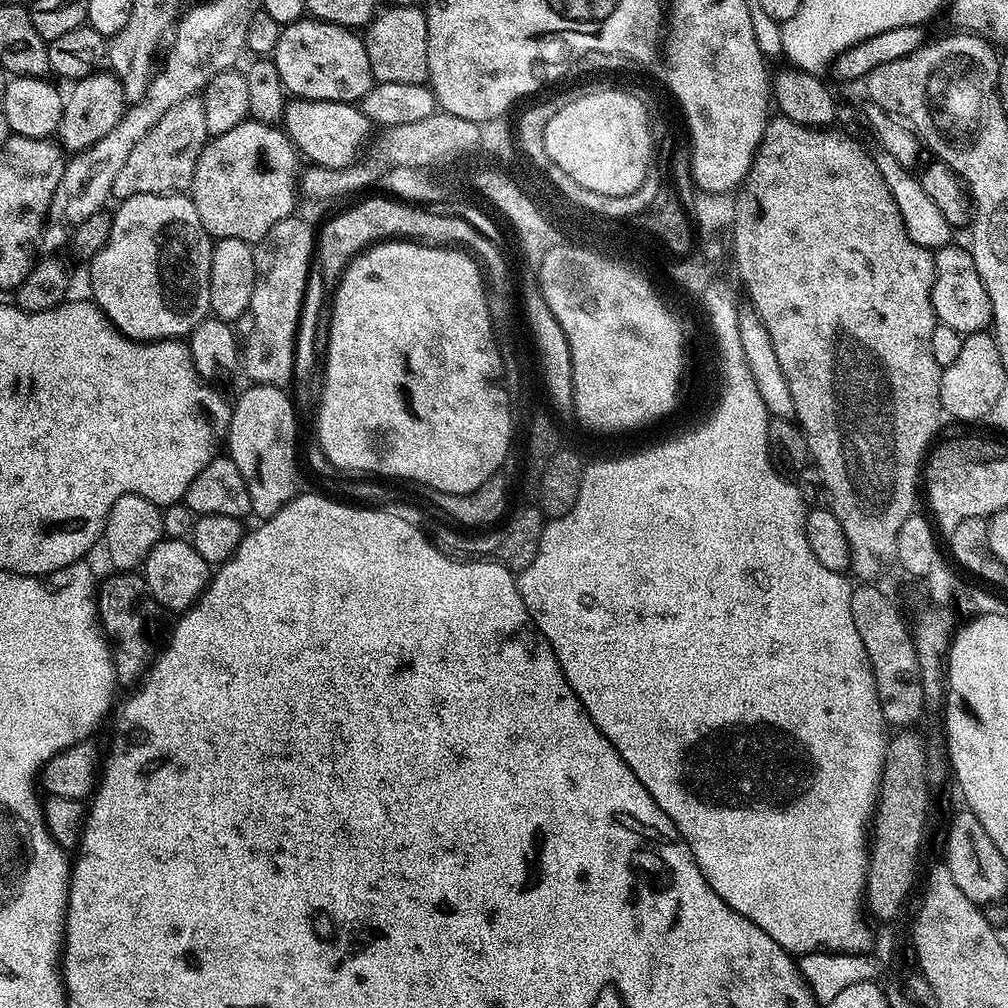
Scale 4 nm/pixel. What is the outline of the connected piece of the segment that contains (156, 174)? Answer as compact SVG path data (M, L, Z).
M199 95L170 106L170 110L166 110L166 114L162 114L162 118L158 118L158 122L150 126L146 138L142 138L142 142L138 142L138 146L130 150L122 170L118 170L118 178L114 178L111 199L123 202L138 194L166 196L187 193L194 182L198 158L209 139L206 110Z

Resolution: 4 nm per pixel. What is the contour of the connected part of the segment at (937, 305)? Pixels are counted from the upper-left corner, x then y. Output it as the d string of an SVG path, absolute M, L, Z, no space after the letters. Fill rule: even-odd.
M967 247L935 249L934 286L932 287L932 305L937 321L950 330L958 330L965 337L975 332L985 331L992 323L992 307L990 294L986 294L986 286L978 274L978 266L974 266L974 258Z

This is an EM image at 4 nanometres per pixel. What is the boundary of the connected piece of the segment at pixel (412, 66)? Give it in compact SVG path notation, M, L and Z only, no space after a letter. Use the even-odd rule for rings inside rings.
M399 3L393 8L386 8L377 11L362 32L366 58L370 58L373 81L377 84L382 82L425 83L428 78L428 18L425 9L402 6Z

